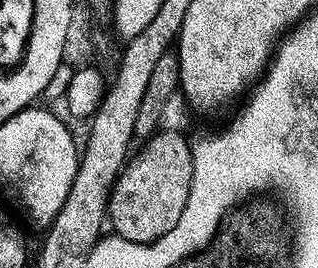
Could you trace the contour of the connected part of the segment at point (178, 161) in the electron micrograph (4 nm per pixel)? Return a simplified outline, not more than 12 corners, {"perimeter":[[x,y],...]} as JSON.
{"perimeter":[[160,128],[120,171],[107,217],[158,240],[182,216],[192,147]]}

